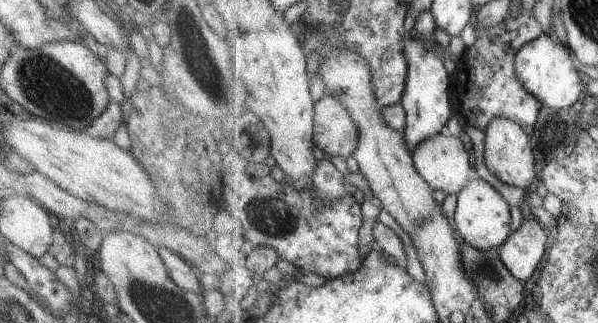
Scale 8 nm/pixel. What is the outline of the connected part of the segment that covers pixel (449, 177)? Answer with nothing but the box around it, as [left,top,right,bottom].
[413,133,473,195]

